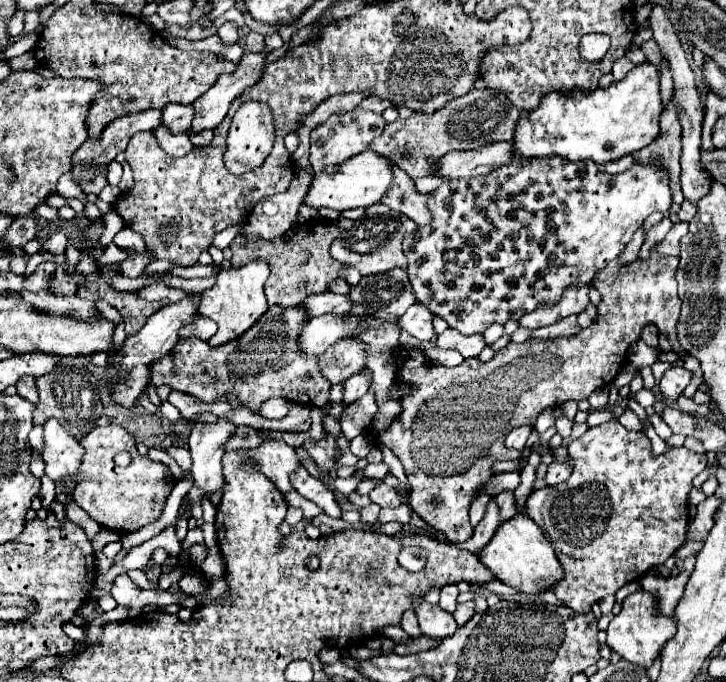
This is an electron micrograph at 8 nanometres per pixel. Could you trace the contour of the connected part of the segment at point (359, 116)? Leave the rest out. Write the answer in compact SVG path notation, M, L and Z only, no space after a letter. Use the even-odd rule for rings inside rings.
M348 111L348 113L340 113L340 115L332 115L326 123L318 125L312 135L310 135L310 165L314 169L314 173L318 171L328 171L328 175L334 173L334 167L340 167L346 159L370 149L370 143L382 135L384 129L384 119L380 115L374 115L370 111Z

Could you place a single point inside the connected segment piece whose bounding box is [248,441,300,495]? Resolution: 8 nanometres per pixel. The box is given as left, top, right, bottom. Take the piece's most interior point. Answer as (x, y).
(277, 461)

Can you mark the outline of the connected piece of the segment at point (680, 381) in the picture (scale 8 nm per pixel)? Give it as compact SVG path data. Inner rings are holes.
M672 367L664 373L662 381L660 381L660 391L666 399L670 401L676 401L682 391L686 389L686 385L692 381L692 373L684 367Z

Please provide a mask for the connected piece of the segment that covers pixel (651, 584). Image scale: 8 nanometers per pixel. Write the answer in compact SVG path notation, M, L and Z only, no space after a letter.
M690 555L684 559L684 565L682 565L682 573L678 573L676 577L668 577L668 579L658 579L652 577L650 573L644 575L640 579L642 587L644 589L658 589L658 599L660 599L660 609L664 615L672 615L674 613L674 607L678 605L678 599L682 597L682 591L684 591L684 585L694 569L694 563L696 563L696 555Z

